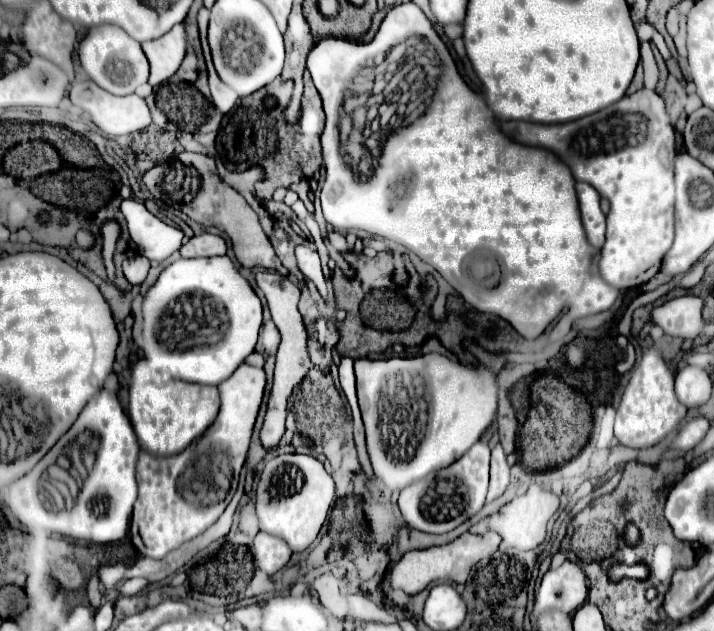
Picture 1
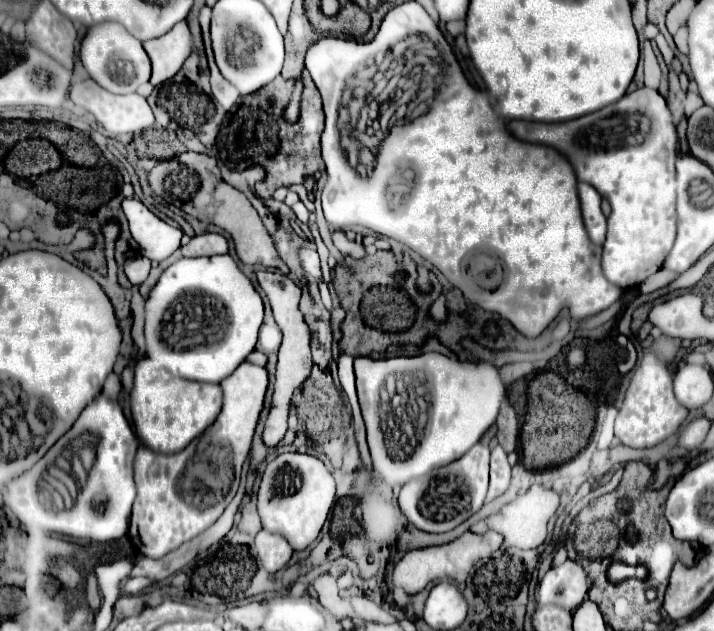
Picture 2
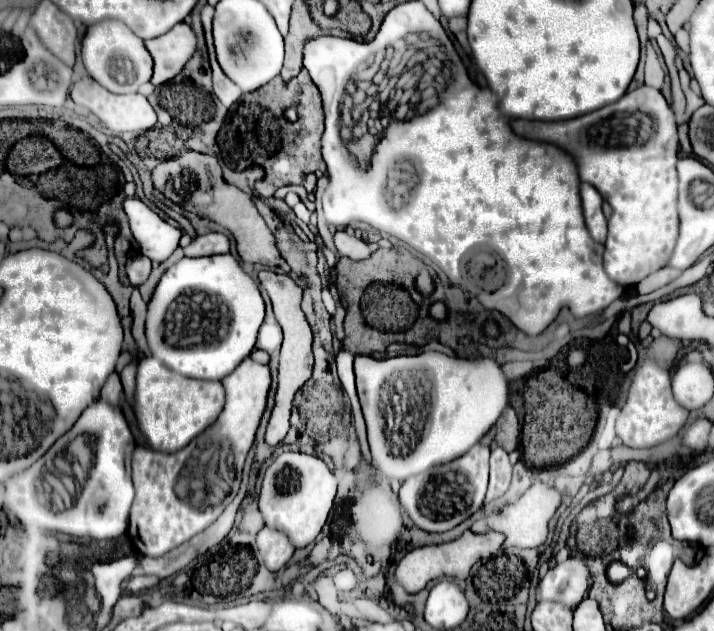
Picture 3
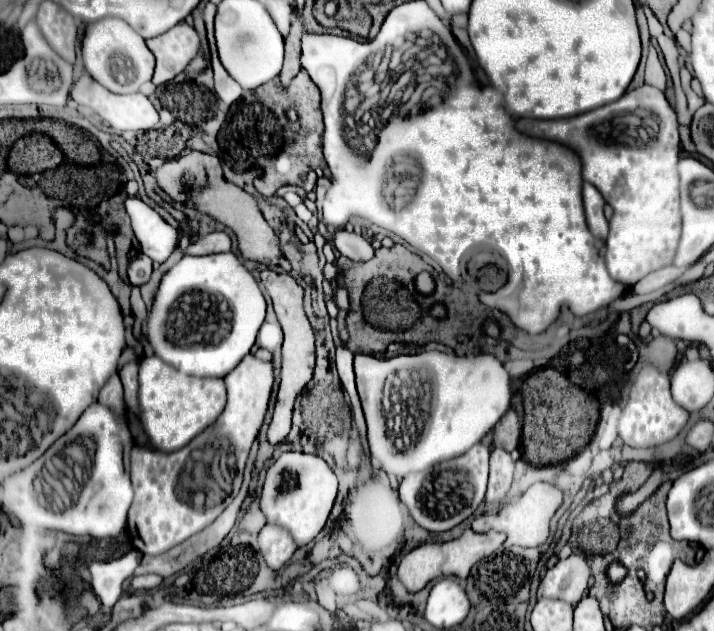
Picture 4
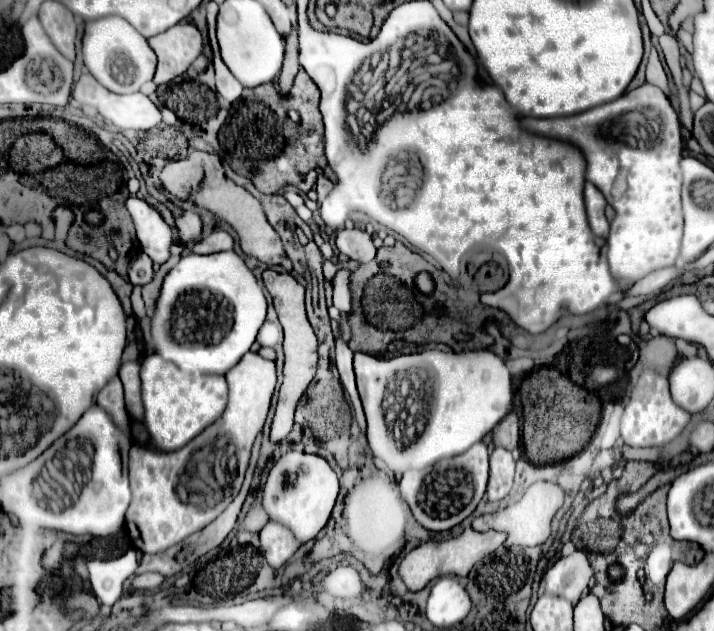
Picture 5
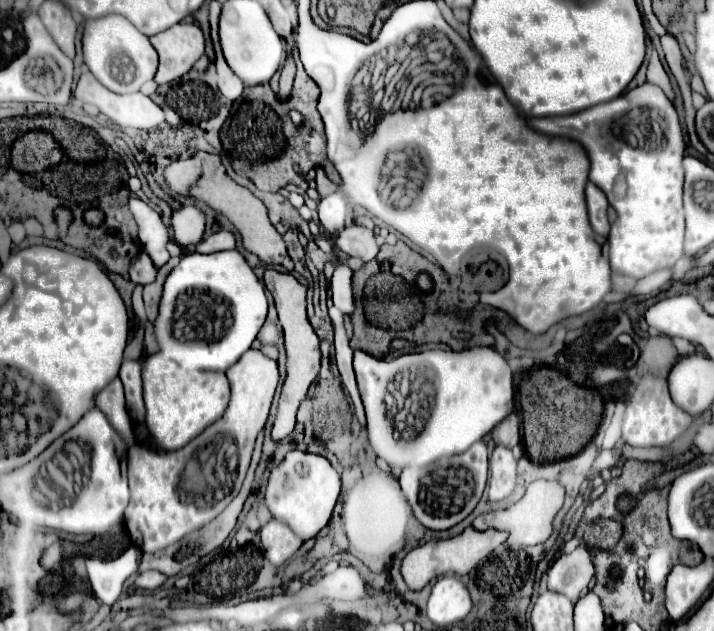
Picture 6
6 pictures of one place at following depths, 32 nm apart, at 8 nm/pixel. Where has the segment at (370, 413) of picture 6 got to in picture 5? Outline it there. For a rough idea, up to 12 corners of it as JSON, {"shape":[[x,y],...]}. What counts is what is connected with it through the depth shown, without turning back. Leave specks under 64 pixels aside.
{"shape":[[428,350],[430,416],[396,448],[388,376],[406,364],[354,354],[374,458],[406,470],[464,454],[512,410],[512,378],[488,350]]}

